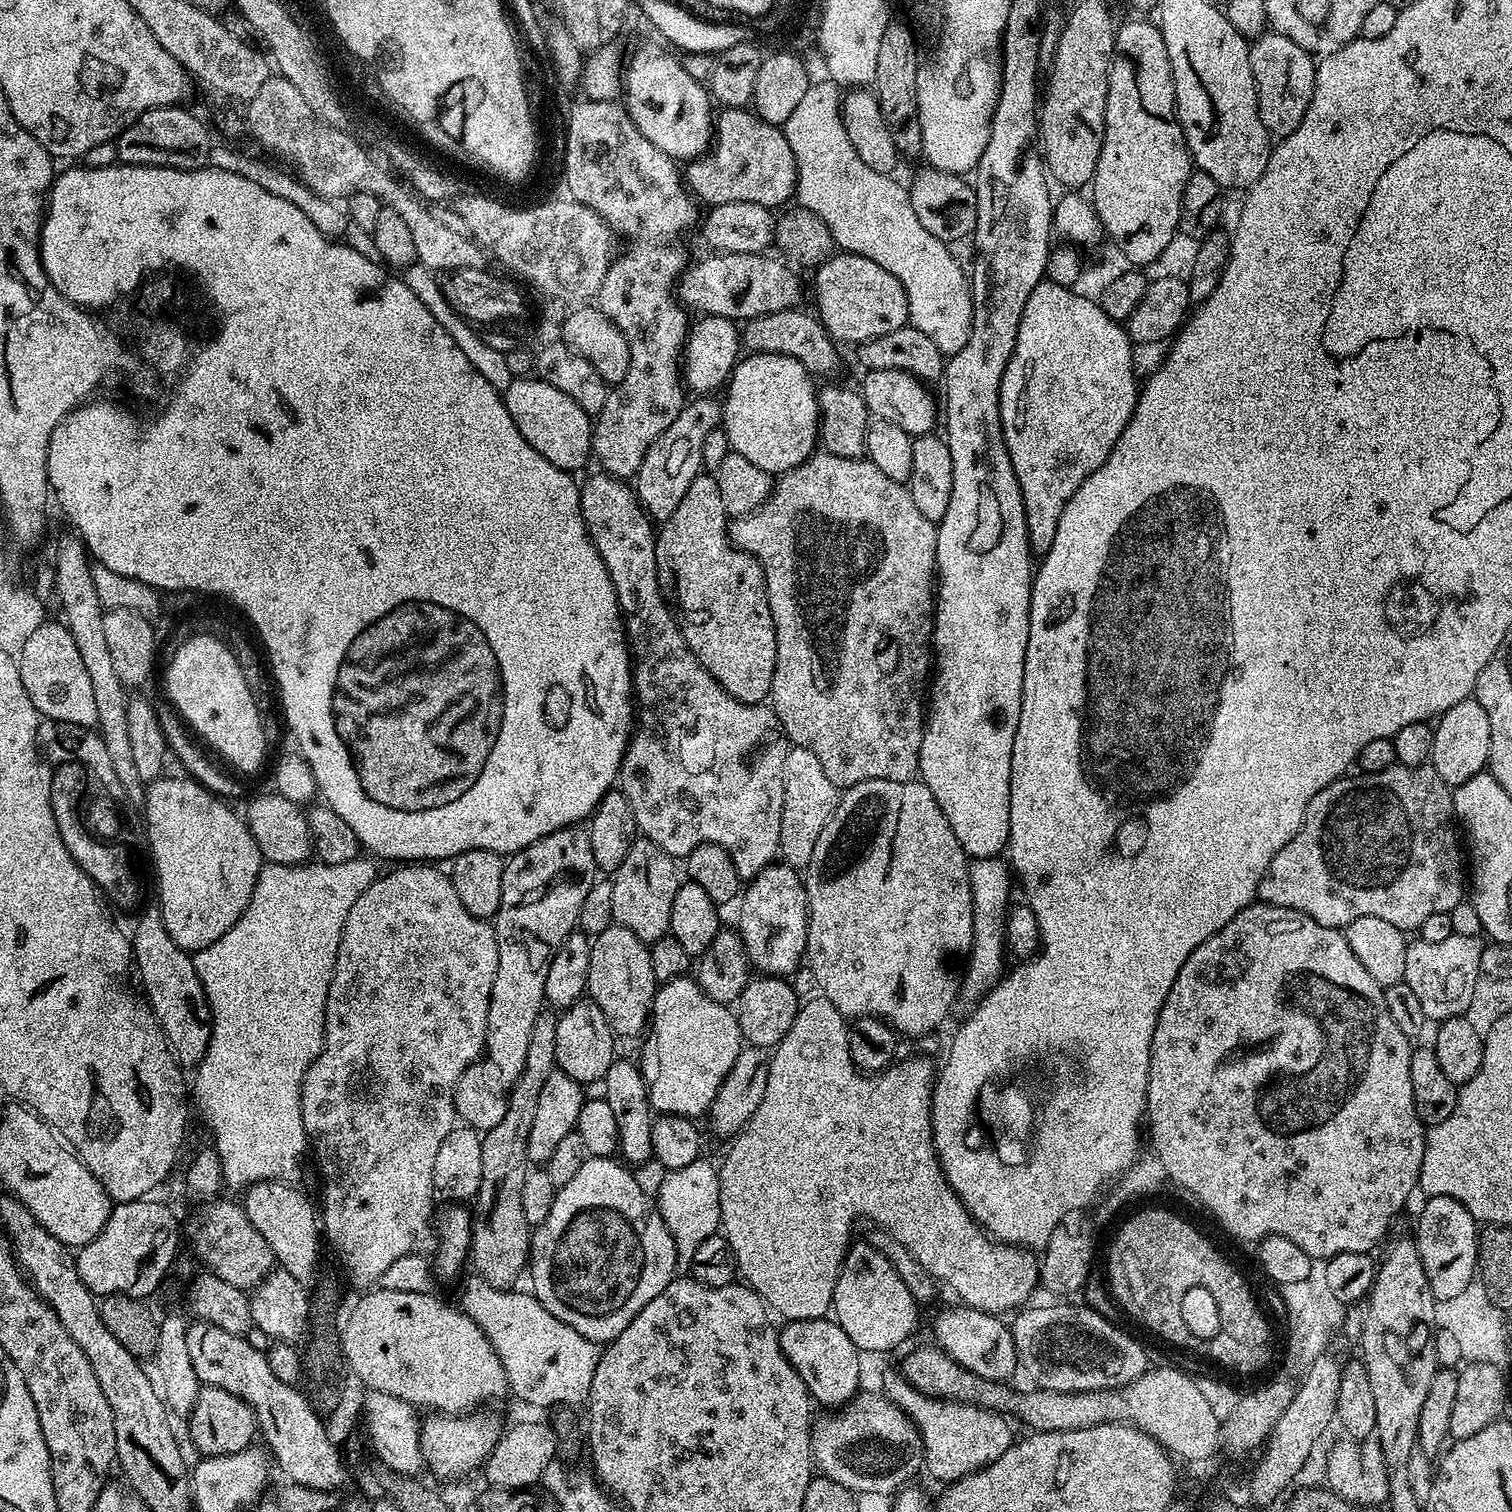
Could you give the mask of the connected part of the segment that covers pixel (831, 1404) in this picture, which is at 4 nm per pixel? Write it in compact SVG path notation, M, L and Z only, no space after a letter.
M835 1319L789 1320L783 1326L785 1328L781 1327L778 1332L782 1354L786 1354L790 1366L794 1366L794 1370L798 1370L802 1382L806 1382L809 1396L817 1405L825 1404L825 1409L835 1410L840 1405L847 1404L861 1391L860 1359L862 1359L862 1353L859 1348L854 1346L854 1342L850 1342L846 1330L842 1330L842 1326L838 1326Z

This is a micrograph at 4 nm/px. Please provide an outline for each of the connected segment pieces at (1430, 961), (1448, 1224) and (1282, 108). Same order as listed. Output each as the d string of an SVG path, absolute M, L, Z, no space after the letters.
M1456 933L1441 942L1430 943L1417 939L1409 943L1403 978L1420 1001L1427 1021L1439 1022L1454 1015L1465 1015L1475 993L1484 945L1480 936Z
M1429 1196L1423 1202L1425 1203L1424 1209L1421 1210L1420 1217L1416 1220L1416 1233L1414 1233L1418 1254L1422 1258L1422 1270L1426 1270L1426 1282L1430 1282L1430 1290L1436 1301L1455 1298L1478 1276L1480 1255L1478 1222L1472 1217L1470 1210L1466 1210L1466 1206L1462 1206L1462 1202L1454 1198Z
M1271 30L1265 31L1262 36L1255 37L1251 41L1248 53L1250 54L1250 70L1254 74L1256 83L1258 114L1262 118L1262 126L1266 126L1266 130L1273 137L1291 136L1292 132L1298 130L1300 123L1307 117L1310 98L1316 94L1317 61L1314 59L1313 53L1302 50L1294 42L1290 42L1289 38L1284 38Z

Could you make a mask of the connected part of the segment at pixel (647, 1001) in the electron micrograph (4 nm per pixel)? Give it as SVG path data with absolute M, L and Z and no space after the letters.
M615 922L592 940L586 992L596 1003L598 1010L602 1010L602 1014L606 1014L606 1022L612 1027L612 1031L617 1037L636 1036L643 1028L645 1031L649 1027L658 982L654 978L654 966L650 966L648 950L649 945L643 944L638 938L638 934L634 934L634 930L626 930Z

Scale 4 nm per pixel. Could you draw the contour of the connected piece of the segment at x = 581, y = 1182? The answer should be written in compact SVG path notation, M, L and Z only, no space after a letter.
M588 1156L582 1162L578 1174L574 1174L574 1178L570 1178L570 1182L566 1182L566 1186L556 1190L554 1206L550 1206L550 1215L547 1216L546 1222L535 1225L534 1231L530 1236L531 1291L536 1296L538 1302L546 1310L554 1314L555 1318L573 1327L578 1334L582 1334L586 1338L597 1342L611 1342L615 1336L622 1334L622 1330L626 1330L626 1326L630 1326L630 1322L636 1317L638 1310L642 1310L642 1306L646 1306L646 1302L650 1302L650 1298L662 1294L662 1290L666 1290L666 1286L678 1272L674 1238L671 1237L666 1222L660 1216L657 1201L651 1195L648 1197L644 1193L643 1186L627 1171L631 1172L619 1159L606 1156Z

